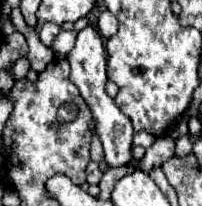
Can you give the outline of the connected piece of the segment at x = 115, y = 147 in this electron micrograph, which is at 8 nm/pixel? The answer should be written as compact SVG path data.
M86 27L78 33L76 45L74 49L68 53L68 63L70 63L70 81L78 87L80 95L84 97L86 105L92 111L94 117L94 125L96 125L96 133L102 141L104 147L104 161L108 167L124 167L128 165L128 161L132 159L132 123L130 119L116 107L114 99L104 91L106 85L106 53L104 53L104 43L102 37L98 35L98 31L94 27Z

